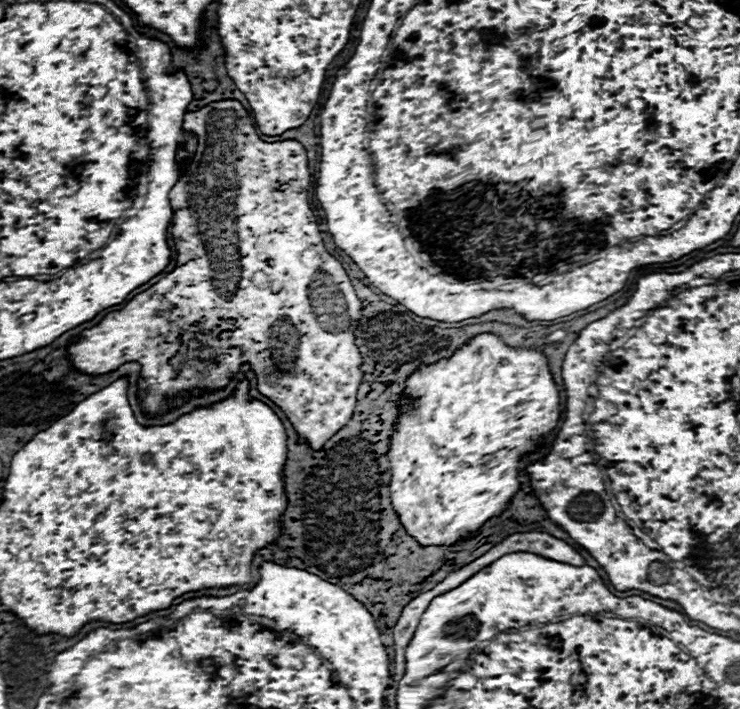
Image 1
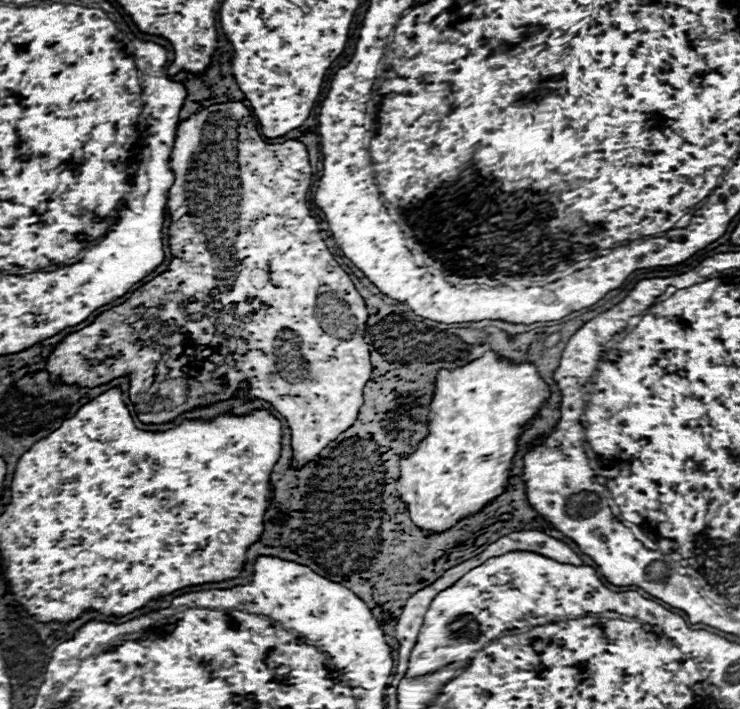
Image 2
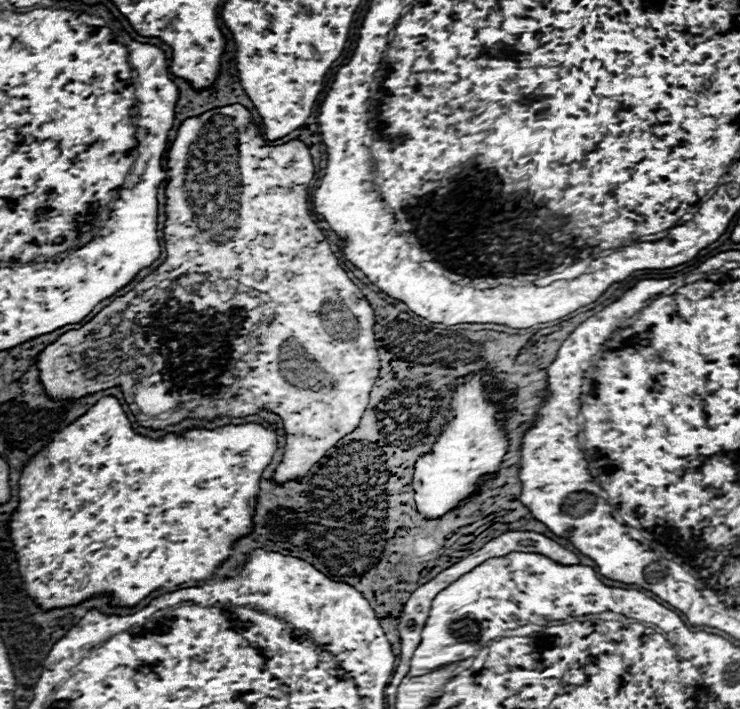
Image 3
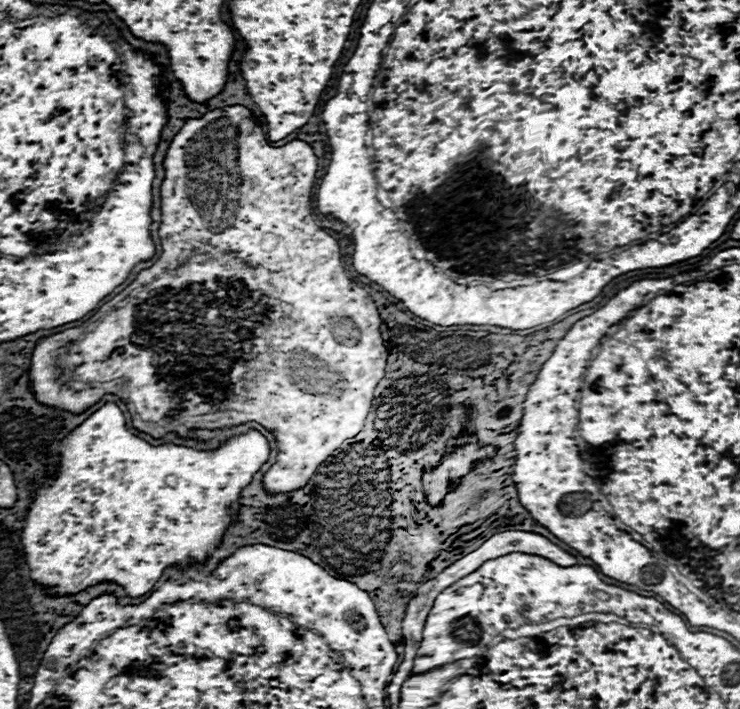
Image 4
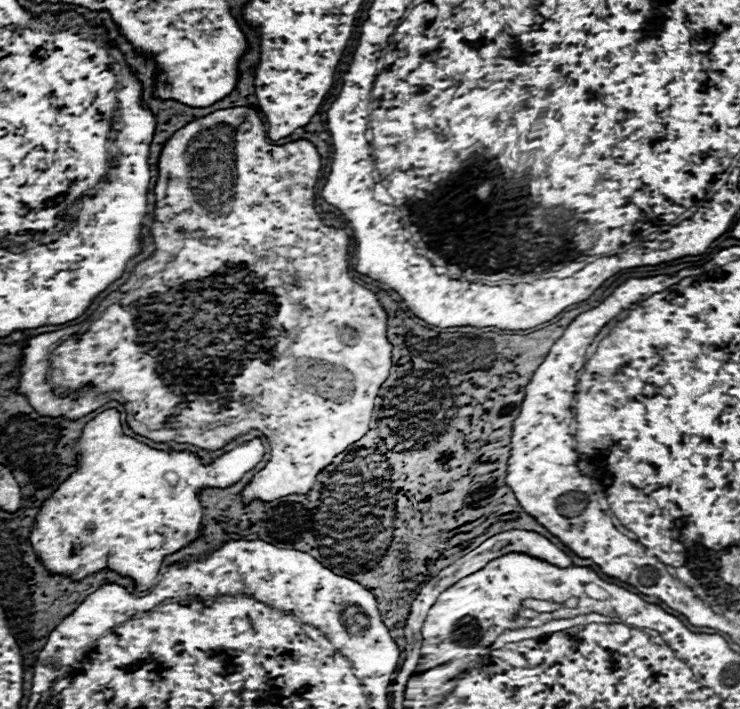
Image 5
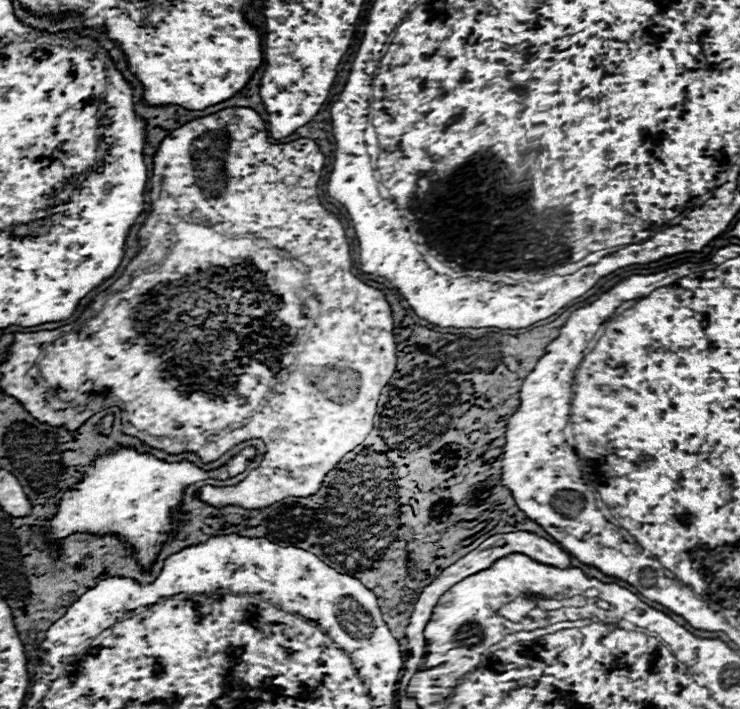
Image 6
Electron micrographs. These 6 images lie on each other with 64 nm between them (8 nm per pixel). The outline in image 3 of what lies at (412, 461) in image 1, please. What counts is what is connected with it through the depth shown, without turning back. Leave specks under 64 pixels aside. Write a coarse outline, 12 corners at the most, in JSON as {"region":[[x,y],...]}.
{"region":[[478,376],[414,468],[418,512],[442,516],[508,448]]}

